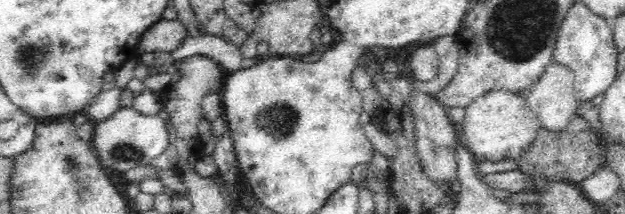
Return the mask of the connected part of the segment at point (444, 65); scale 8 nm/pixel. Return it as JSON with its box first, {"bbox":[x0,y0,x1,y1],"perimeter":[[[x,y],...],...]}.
{"bbox":[411,36,461,98],"perimeter":[[[441,36],[437,40],[433,40],[431,46],[435,48],[435,52],[439,56],[439,76],[433,82],[427,82],[427,84],[413,80],[411,88],[419,94],[427,94],[427,96],[435,98],[437,92],[455,78],[455,74],[459,70],[459,54],[461,52],[457,48],[455,36]]]}

